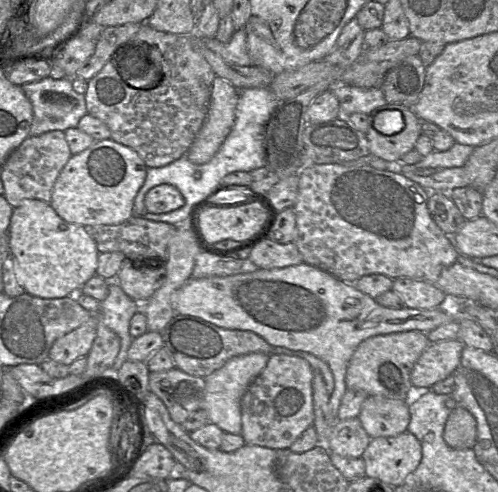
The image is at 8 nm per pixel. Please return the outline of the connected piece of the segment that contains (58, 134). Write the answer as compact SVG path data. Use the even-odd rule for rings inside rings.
M54 130L39 136L27 137L1 167L1 180L6 200L13 208L24 199L38 199L50 203L56 179L71 156L63 131Z

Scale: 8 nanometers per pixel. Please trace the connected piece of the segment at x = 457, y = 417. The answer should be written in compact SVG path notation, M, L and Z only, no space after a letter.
M461 406L452 409L444 427L443 438L452 448L473 449L477 441L477 422L473 414Z

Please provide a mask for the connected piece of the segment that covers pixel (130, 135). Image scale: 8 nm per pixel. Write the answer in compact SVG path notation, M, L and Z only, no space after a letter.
M143 23L140 30L120 45L101 71L88 81L87 112L107 125L110 139L134 149L147 168L163 167L186 155L192 145L205 121L215 77L209 63L193 47L193 34L161 32Z

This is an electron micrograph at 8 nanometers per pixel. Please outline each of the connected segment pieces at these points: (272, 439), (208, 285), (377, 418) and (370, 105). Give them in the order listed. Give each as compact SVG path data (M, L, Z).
M271 354L264 370L241 398L241 436L246 444L271 449L289 449L314 423L312 380L314 370L303 358Z
M304 262L284 268L259 268L254 272L224 277L190 278L172 294L171 305L176 314L199 317L224 329L251 331L263 338L272 347L284 347L290 350L308 352L326 362L332 371L335 383L329 399L334 422L338 419L340 403L347 389L346 371L348 363L362 341L376 335L411 330L428 333L442 324L455 320L443 308L383 307L375 299L358 290L353 283L344 282L330 273Z
M368 396L358 419L371 438L399 435L407 431L410 422L409 401Z
M347 84L334 85L331 88L339 101L339 119L349 123L353 113L371 114L386 105L384 93L380 88L358 88Z

